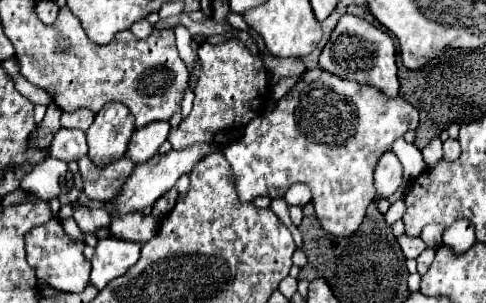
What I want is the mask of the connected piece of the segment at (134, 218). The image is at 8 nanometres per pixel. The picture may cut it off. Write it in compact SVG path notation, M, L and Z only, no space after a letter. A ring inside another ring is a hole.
M126 214L126 218L114 218L110 222L110 232L112 236L120 238L120 240L132 240L132 242L140 242L146 244L150 238L154 238L154 234L158 232L158 218L154 218L152 214Z

